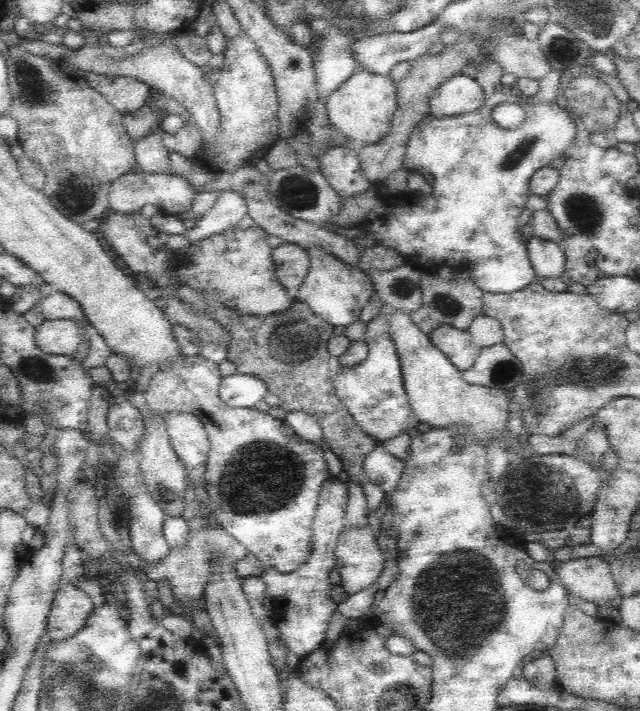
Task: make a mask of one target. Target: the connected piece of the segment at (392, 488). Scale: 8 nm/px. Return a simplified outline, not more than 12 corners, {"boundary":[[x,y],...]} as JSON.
{"boundary":[[382,444],[364,460],[368,482],[380,486],[390,500],[396,492],[404,460]]}

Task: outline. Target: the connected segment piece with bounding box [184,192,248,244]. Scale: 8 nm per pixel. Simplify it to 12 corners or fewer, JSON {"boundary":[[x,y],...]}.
{"boundary":[[222,192],[184,236],[222,234],[248,214],[246,196]]}

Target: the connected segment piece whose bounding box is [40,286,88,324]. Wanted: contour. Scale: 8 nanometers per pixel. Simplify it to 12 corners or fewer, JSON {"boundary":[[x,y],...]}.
{"boundary":[[50,288],[40,300],[46,320],[88,324],[72,296]]}

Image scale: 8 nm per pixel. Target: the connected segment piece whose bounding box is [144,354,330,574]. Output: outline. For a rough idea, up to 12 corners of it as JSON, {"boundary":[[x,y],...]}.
{"boundary":[[178,354],[144,390],[210,438],[216,524],[290,574],[312,556],[324,448],[220,400],[218,364]]}

